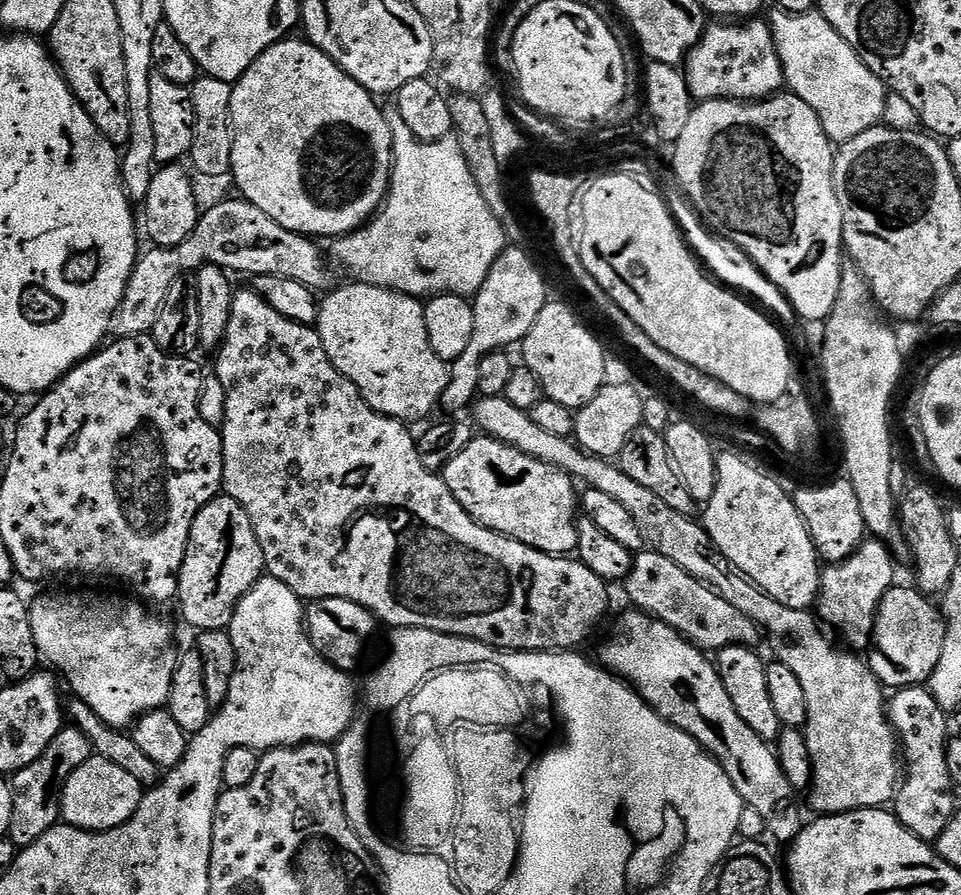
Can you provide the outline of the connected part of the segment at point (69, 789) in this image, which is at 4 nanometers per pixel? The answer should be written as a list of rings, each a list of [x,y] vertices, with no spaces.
[[[93,755],[74,774],[70,774],[60,794],[59,815],[65,825],[73,828],[84,828],[88,832],[108,832],[111,828],[122,826],[138,810],[145,789],[138,778],[126,774],[122,766],[114,766],[106,758]]]

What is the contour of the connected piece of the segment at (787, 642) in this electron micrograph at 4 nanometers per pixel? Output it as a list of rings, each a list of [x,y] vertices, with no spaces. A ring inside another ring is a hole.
[[[504,395],[480,396],[475,401],[475,408],[474,424],[483,435],[501,440],[522,454],[562,470],[573,481],[602,490],[602,494],[610,494],[610,498],[622,502],[634,517],[634,523],[651,551],[662,554],[662,558],[670,558],[674,566],[682,566],[686,574],[714,589],[730,602],[730,606],[756,624],[766,637],[766,644],[768,640],[772,647],[772,656],[794,672],[806,696],[808,719],[804,737],[812,763],[810,791],[816,814],[884,808],[895,801],[902,783],[902,752],[888,719],[885,689],[867,663],[856,657],[859,655],[855,651],[843,652],[836,648],[821,621],[811,611],[782,606],[782,602],[774,602],[774,598],[767,596],[759,586],[741,576],[740,571],[713,548],[710,534],[699,519],[670,510],[658,494],[646,490],[646,486],[634,482],[630,474],[622,471],[619,463],[590,456],[571,439],[558,438],[558,434],[542,430],[529,413],[518,410],[518,406],[513,406]]]

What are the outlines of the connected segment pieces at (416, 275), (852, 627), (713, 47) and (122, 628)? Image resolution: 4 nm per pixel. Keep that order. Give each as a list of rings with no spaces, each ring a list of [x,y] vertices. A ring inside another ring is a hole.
[[[394,102],[384,108],[384,117],[392,135],[392,183],[388,185],[387,197],[380,211],[364,227],[331,241],[331,263],[341,264],[352,275],[349,277],[353,281],[407,296],[431,298],[447,294],[475,297],[506,247],[506,233],[500,219],[490,210],[486,198],[482,198],[478,182],[474,182],[474,174],[470,174],[470,166],[456,139],[445,138],[435,142],[418,139],[410,126],[402,122],[402,114]]]
[[[875,538],[865,539],[850,559],[823,569],[818,597],[819,619],[829,629],[837,628],[853,644],[849,644],[853,649],[867,649],[872,626],[876,622],[876,611],[882,598],[893,588],[895,580],[892,579],[895,578],[896,571],[897,565],[886,545]]]
[[[748,18],[743,22],[712,22],[682,64],[684,80],[693,101],[743,100],[755,102],[775,96],[785,87],[782,62],[767,19]]]
[[[40,596],[30,604],[30,626],[41,657],[72,683],[79,700],[117,730],[135,725],[148,712],[163,709],[176,680],[171,626],[158,613],[151,612],[156,610],[147,603],[131,599]]]

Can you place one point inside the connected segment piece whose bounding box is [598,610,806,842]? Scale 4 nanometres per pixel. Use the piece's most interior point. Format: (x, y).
(673, 676)

